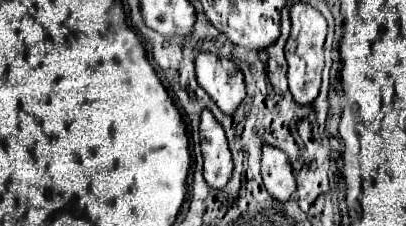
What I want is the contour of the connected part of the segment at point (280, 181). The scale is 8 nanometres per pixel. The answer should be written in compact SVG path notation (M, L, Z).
M269 143L263 145L261 175L263 175L265 189L277 201L287 201L295 193L295 177L293 177L293 169L287 153L283 153L281 149Z

